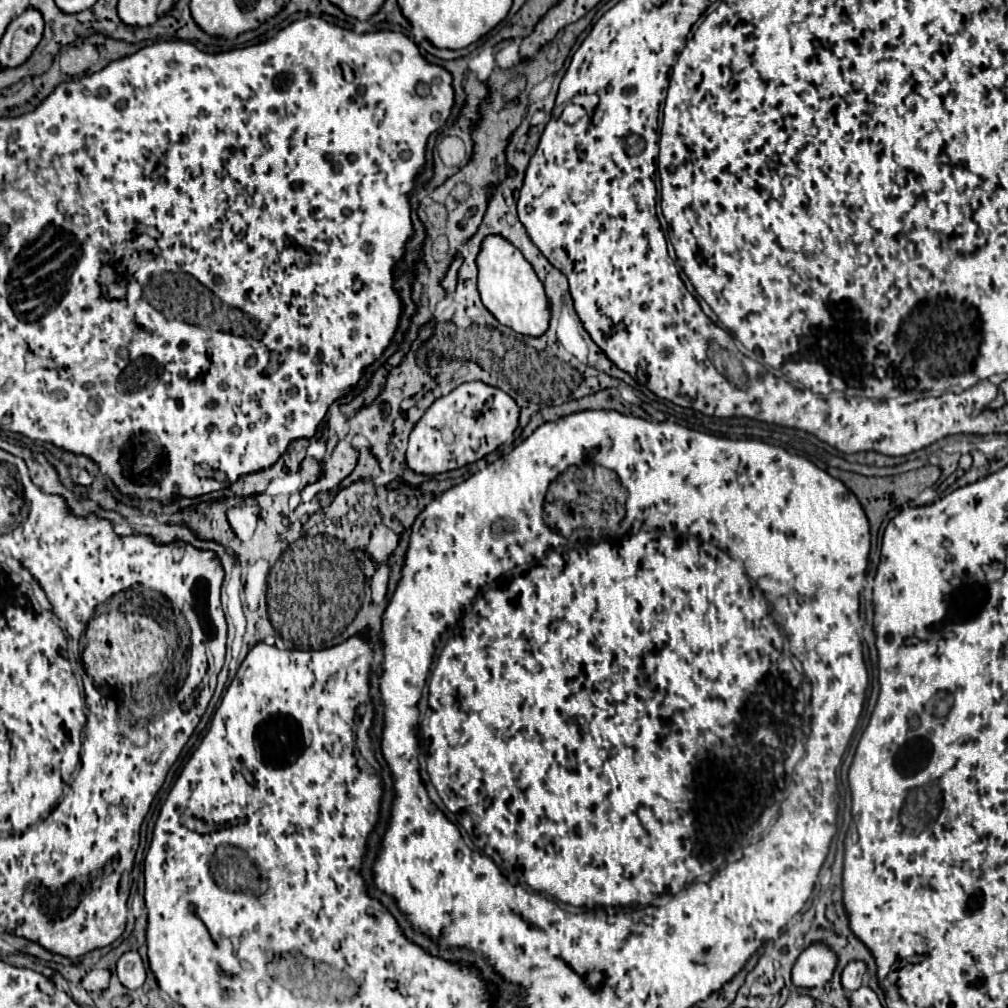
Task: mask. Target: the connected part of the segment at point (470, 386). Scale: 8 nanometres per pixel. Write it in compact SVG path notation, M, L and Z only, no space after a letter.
M473 381L473 383L463 383L457 389L453 389L449 395L439 397L429 409L427 413L419 419L419 423L413 427L411 435L409 435L409 445L407 445L407 465L423 475L437 475L437 473L445 473L457 467L463 467L467 463L475 463L479 459L483 459L485 455L489 455L491 451L495 451L499 445L503 445L505 441L513 439L511 433L517 429L519 425L519 407L515 405L513 399L493 399L495 395L495 387L489 387L481 381Z

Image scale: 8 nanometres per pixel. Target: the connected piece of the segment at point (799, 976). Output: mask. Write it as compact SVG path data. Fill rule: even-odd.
M813 943L805 949L791 971L791 981L795 987L823 987L837 965L837 955L823 943Z

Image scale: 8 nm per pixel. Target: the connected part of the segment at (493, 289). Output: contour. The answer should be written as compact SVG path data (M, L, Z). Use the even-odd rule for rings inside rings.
M493 233L481 241L481 251L477 255L477 285L483 305L489 313L503 325L517 333L539 337L549 327L549 303L545 297L543 283L535 275L533 267L525 261L521 251L505 237Z

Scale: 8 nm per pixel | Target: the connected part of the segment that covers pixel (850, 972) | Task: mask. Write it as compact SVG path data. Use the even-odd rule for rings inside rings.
M851 961L851 963L843 969L843 973L841 973L841 985L843 985L843 989L845 989L847 993L859 989L863 975L865 975L865 963L861 963L861 961Z

